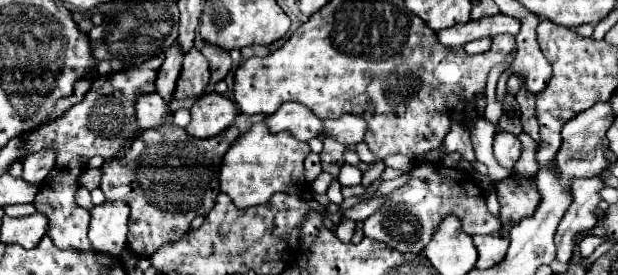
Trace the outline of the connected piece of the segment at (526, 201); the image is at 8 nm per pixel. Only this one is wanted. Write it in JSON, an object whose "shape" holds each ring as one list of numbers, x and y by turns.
{"shape":[[517,173,499,181,495,191,499,197,499,219,507,229,511,229,523,217,529,217,537,209,537,201,541,201,535,181]]}

